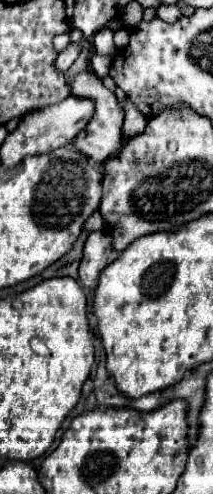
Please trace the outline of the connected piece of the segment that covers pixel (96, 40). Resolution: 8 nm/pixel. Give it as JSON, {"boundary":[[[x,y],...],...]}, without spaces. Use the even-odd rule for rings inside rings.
{"boundary":[[[109,28],[99,30],[99,32],[93,36],[93,44],[95,44],[95,52],[97,52],[97,54],[111,56],[113,50],[115,50],[115,44],[113,44],[113,32],[111,32]]]}

